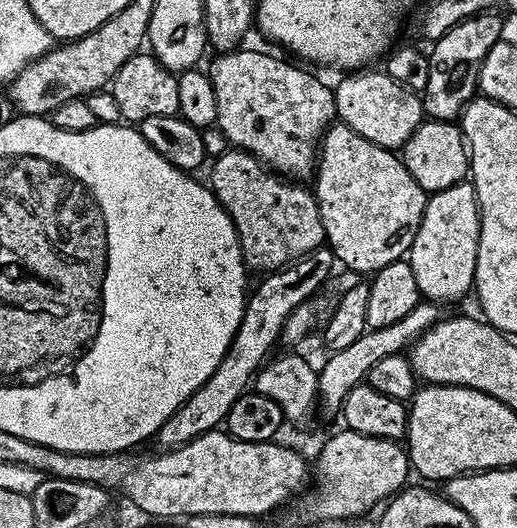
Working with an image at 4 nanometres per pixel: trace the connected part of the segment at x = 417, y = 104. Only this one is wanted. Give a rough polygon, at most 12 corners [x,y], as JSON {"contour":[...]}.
{"contour":[[382,69],[334,83],[335,113],[398,151],[425,120],[423,99]]}

